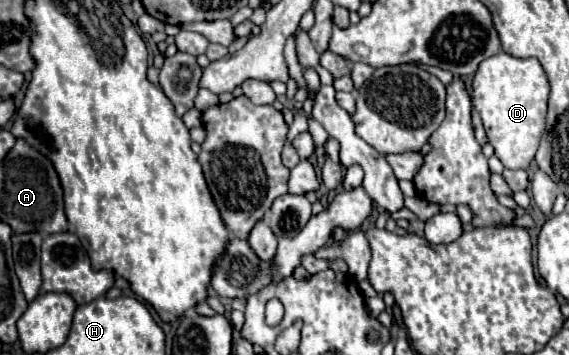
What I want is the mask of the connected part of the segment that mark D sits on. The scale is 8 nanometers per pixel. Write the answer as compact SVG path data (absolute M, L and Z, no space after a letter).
M499 52L479 64L479 70L473 76L471 102L481 114L489 144L495 148L495 156L505 168L527 168L535 158L541 134L545 130L547 98L549 80L537 58L521 60Z

